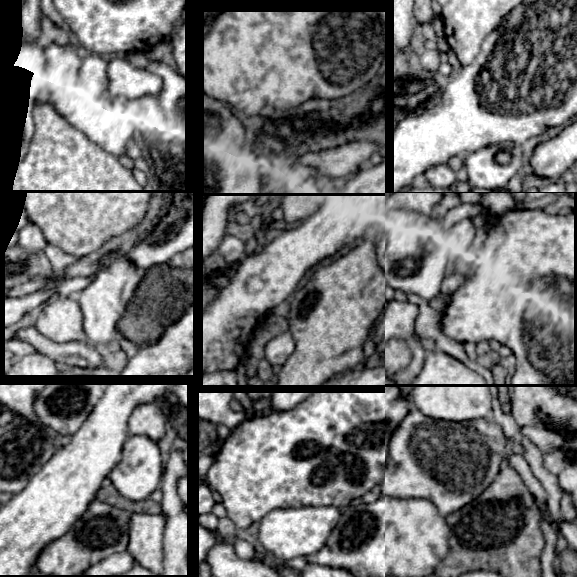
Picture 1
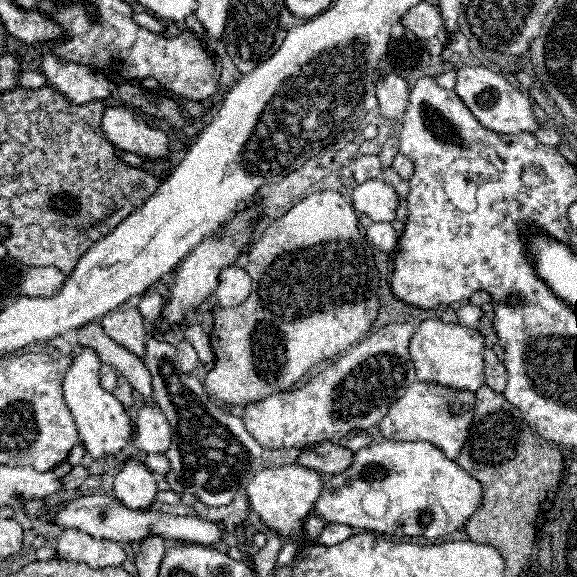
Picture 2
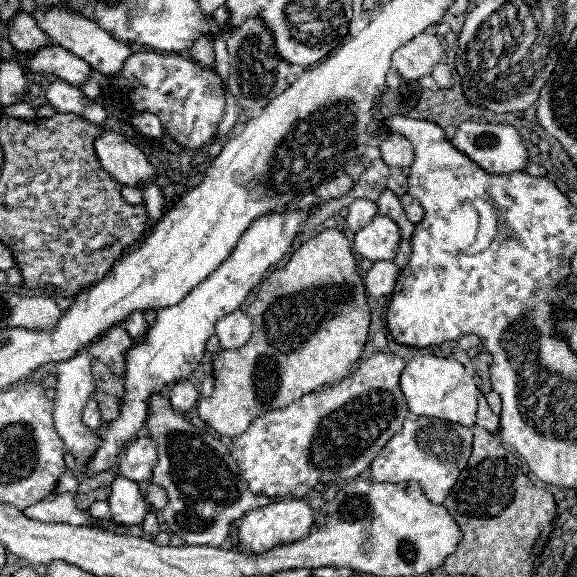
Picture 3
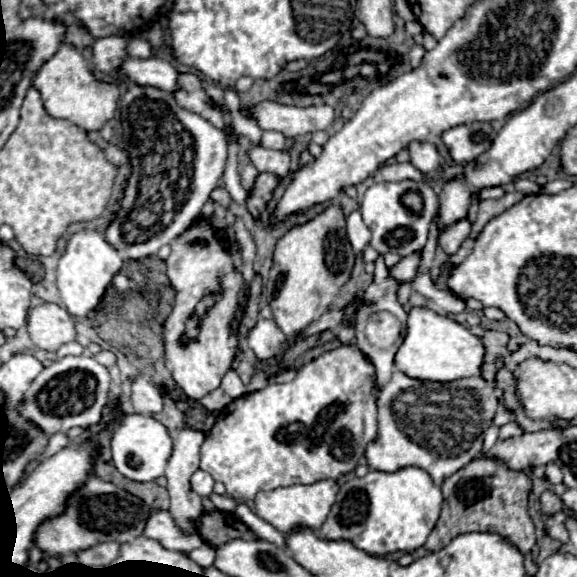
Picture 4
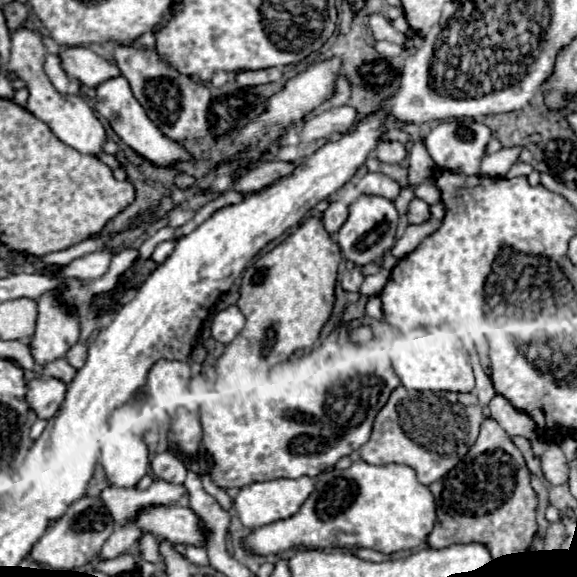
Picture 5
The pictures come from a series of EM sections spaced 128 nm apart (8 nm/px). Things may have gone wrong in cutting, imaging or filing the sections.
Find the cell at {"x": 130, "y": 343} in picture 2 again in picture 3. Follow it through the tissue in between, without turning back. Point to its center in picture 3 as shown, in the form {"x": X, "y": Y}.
{"x": 111, "y": 349}

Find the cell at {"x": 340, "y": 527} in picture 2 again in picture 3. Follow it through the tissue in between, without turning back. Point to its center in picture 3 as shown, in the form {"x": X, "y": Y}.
{"x": 325, "y": 573}

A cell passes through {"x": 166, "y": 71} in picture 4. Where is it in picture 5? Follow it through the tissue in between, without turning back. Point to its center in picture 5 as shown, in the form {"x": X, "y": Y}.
{"x": 81, "y": 63}

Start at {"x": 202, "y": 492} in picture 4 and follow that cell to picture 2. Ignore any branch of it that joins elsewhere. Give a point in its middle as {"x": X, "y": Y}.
{"x": 158, "y": 463}

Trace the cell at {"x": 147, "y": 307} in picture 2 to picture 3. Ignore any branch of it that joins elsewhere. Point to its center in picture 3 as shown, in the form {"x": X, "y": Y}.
{"x": 136, "y": 326}

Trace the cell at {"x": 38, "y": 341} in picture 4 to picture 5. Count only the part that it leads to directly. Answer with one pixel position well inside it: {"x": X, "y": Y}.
{"x": 12, "y": 319}

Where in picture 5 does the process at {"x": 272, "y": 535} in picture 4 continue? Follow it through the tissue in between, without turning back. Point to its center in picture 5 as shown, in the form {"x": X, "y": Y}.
{"x": 280, "y": 576}

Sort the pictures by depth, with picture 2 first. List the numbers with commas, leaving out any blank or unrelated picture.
2, 3, 5, 1, 4

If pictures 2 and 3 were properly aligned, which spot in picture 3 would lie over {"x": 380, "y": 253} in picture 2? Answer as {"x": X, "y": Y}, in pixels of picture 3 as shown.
{"x": 378, "y": 291}

